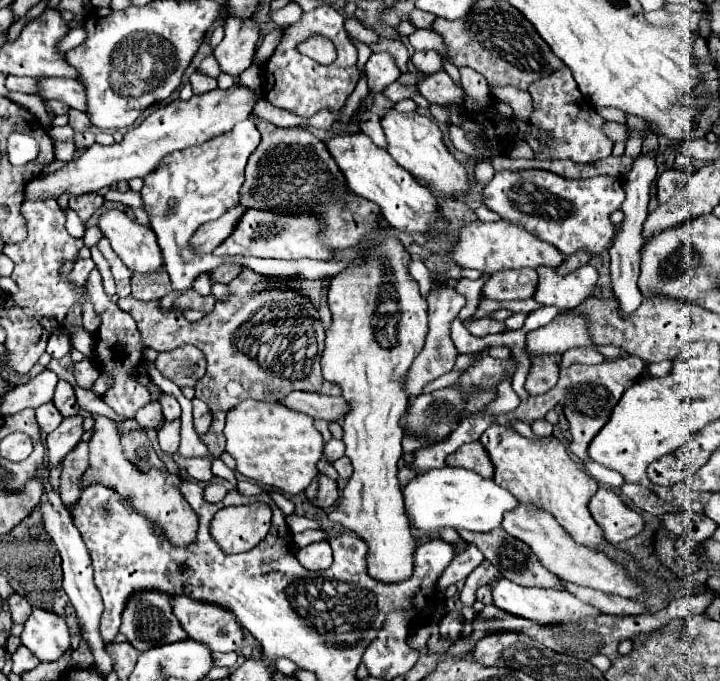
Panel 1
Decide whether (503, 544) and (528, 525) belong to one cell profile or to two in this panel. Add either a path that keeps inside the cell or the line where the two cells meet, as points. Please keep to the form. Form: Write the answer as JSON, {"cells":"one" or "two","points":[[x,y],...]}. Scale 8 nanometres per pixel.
{"cells":"two","points":[[501,526],[509,535],[526,543],[537,556],[539,563],[542,563],[543,567],[546,567],[551,573],[554,573],[562,580]]}

